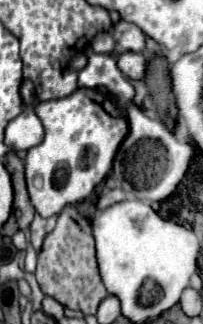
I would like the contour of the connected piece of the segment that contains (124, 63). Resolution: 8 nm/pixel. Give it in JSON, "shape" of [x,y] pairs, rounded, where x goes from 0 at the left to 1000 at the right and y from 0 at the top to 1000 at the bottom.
{"shape":[[[621,157],[621,164],[581,170],[581,207],[591,207],[591,219],[601,219],[640,250],[709,244],[709,231],[719,231],[719,201],[729,201],[729,182],[719,182],[700,164]]]}

